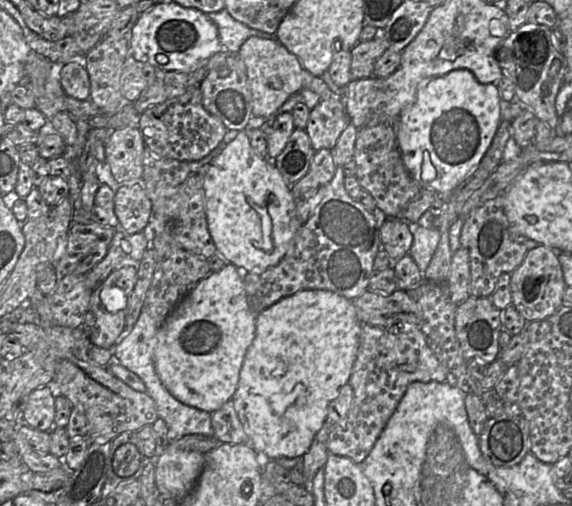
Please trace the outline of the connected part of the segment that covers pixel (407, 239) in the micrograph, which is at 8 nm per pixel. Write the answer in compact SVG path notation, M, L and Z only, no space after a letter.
M386 218L380 225L381 248L392 259L399 260L409 254L413 234L409 224L398 218Z

